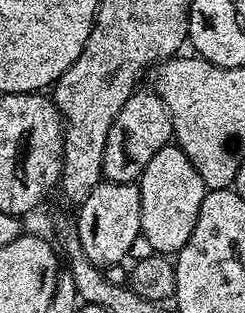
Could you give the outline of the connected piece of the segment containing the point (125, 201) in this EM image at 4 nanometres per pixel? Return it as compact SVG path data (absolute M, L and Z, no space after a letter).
M103 181L95 189L91 189L91 197L79 205L81 211L75 216L79 240L82 241L83 253L87 255L95 267L104 269L124 264L125 254L141 239L141 189L137 183L111 183Z

